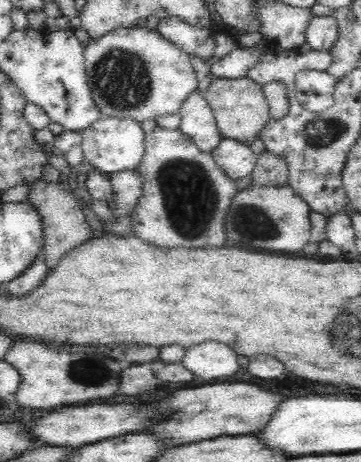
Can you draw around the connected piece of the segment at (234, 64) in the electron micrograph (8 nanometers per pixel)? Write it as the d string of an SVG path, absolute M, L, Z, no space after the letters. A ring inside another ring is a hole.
M265 45L254 46L251 49L240 46L235 50L228 48L223 57L213 61L210 73L215 78L245 78L250 67L267 51L264 47Z

